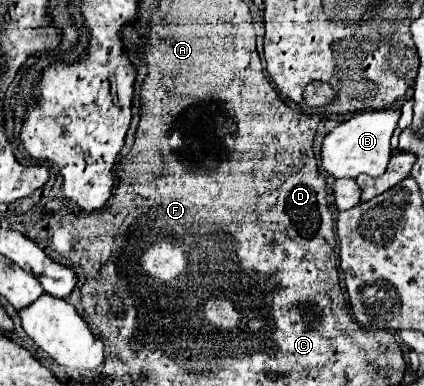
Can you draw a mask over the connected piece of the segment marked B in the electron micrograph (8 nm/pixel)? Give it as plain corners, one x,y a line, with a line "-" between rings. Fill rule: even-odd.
368,110
352,116
350,120
336,126
322,140
322,170
332,174
334,178
356,178
358,174
382,176
386,164
390,160
390,138
398,124
400,110

